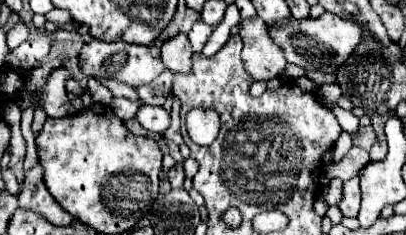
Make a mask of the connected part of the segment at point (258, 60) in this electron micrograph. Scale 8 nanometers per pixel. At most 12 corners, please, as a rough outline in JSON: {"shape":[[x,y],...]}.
{"shape":[[260,17],[240,21],[242,63],[254,79],[284,71],[286,59]]}

